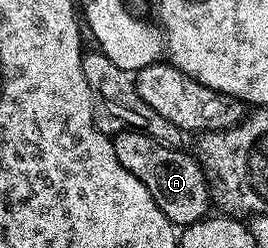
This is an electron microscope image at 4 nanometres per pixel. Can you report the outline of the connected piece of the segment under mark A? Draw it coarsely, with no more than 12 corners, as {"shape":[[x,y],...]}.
{"shape":[[139,129],[114,134],[121,167],[170,219],[212,212],[207,177],[190,152]]}

